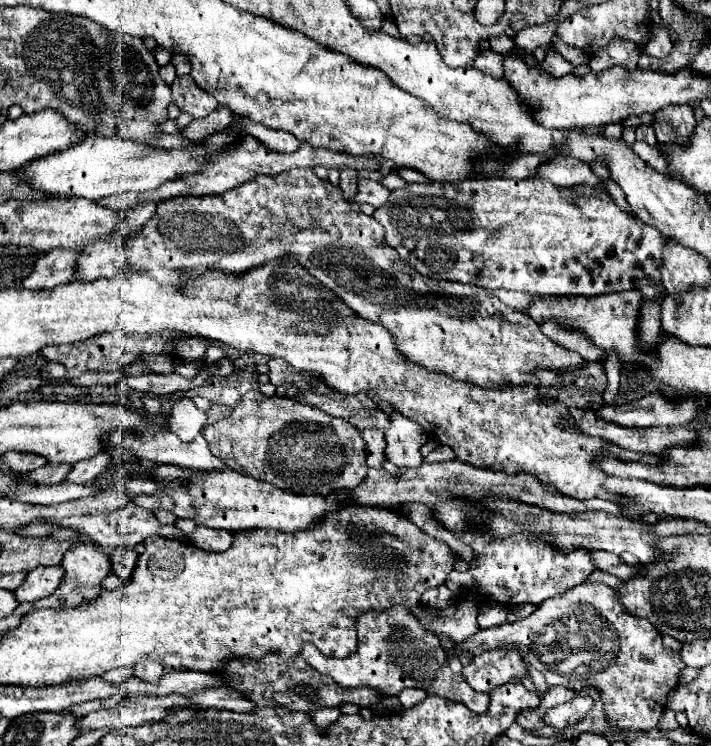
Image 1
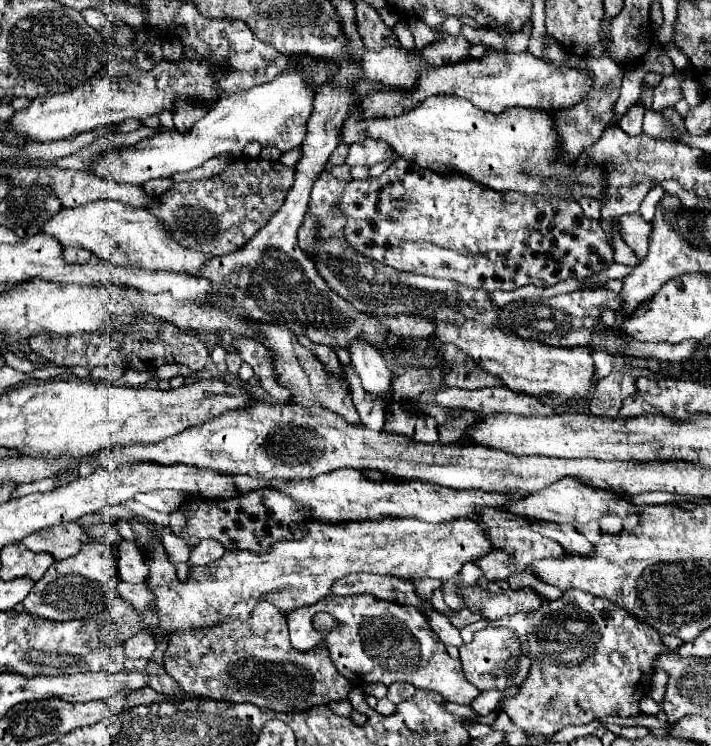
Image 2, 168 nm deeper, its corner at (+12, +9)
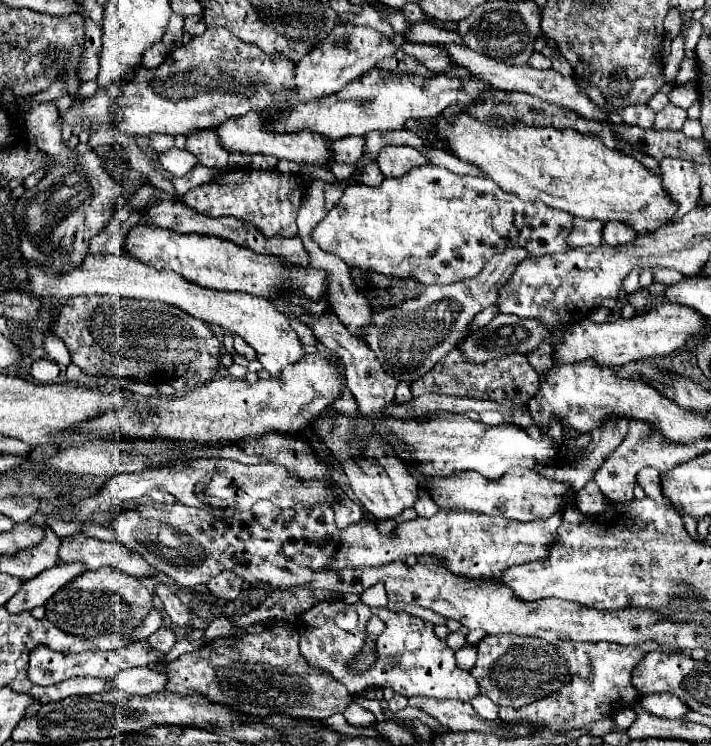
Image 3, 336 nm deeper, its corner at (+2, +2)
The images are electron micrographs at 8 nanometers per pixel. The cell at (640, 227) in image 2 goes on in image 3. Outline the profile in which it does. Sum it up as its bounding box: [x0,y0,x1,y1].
[604,222,638,246]

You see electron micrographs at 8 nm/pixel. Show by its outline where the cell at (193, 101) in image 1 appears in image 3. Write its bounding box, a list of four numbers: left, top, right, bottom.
[186,130,228,170]

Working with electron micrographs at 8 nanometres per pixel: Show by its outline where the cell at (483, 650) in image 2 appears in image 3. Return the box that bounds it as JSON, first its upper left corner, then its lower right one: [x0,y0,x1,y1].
[470,636,568,708]

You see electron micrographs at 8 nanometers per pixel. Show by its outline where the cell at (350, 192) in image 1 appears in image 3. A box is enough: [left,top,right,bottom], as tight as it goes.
[332,136,364,164]

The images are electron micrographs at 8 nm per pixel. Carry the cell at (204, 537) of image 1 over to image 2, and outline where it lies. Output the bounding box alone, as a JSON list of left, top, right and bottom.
[188,539,224,565]

